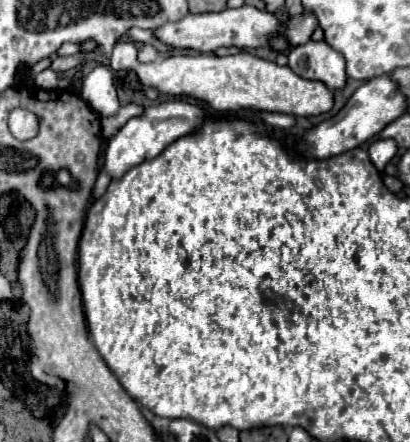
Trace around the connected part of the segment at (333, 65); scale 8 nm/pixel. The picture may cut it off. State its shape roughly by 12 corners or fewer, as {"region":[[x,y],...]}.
{"region":[[325,41],[289,51],[289,67],[331,91],[347,81],[343,55]]}

